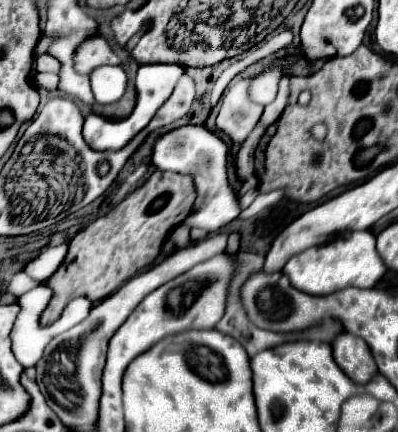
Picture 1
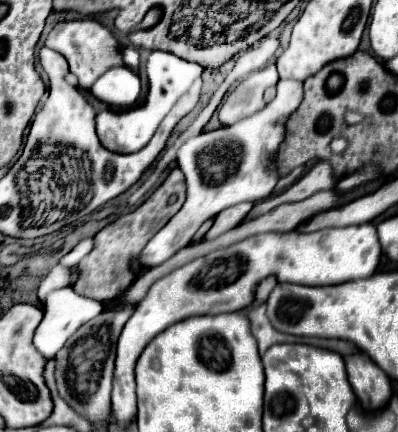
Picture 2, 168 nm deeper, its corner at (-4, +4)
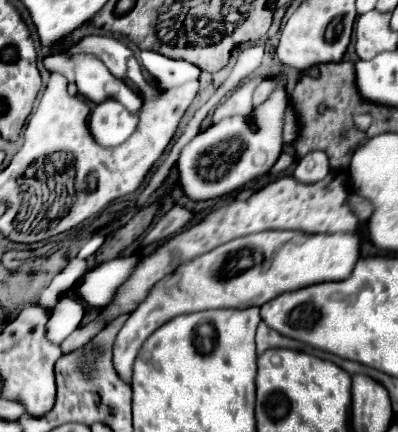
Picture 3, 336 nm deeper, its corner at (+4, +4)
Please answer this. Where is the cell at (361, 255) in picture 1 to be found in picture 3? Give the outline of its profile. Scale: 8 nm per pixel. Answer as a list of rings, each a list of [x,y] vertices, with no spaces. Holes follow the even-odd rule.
[[[268,230],[230,240],[202,256],[196,256],[194,260],[180,264],[172,274],[152,286],[146,300],[140,302],[136,312],[128,316],[114,340],[114,370],[118,372],[120,380],[130,384],[132,364],[142,342],[156,328],[180,314],[202,312],[212,308],[248,308],[250,304],[262,306],[280,292],[298,290],[320,282],[346,280],[358,260],[358,234],[304,234]]]

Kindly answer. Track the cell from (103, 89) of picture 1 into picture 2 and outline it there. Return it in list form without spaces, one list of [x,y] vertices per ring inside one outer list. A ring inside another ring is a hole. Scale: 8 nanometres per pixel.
[[[126,66],[112,68],[94,82],[90,92],[109,106],[129,107],[140,96],[140,78]]]

